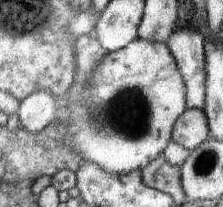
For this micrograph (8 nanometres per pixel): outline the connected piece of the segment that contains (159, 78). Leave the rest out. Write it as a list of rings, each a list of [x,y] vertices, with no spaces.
[[[137,38],[121,50],[108,52],[89,78],[91,80],[81,86],[81,92],[75,98],[57,98],[45,90],[37,90],[27,96],[16,112],[20,126],[35,134],[49,124],[61,124],[71,134],[71,146],[83,161],[93,160],[99,168],[105,168],[105,172],[115,176],[142,170],[163,154],[172,141],[174,124],[187,109],[187,90],[174,56],[166,43]]]

